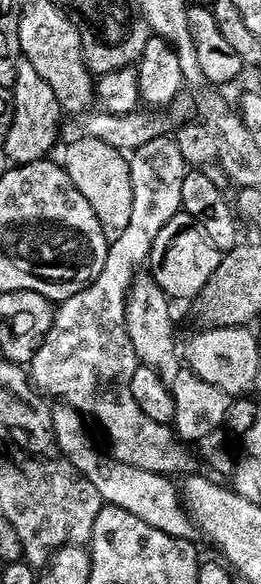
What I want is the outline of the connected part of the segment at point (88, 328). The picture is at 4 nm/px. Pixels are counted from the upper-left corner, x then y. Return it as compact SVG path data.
M167 134L154 137L152 140L146 142L144 145L138 145L136 150L131 152L130 158L128 159L128 168L130 169L130 185L132 186L132 204L130 205L130 225L126 225L126 229L115 232L114 238L108 244L108 252L106 253L106 261L102 265L102 273L98 273L98 277L93 283L86 289L82 289L78 293L74 293L74 297L63 300L55 308L52 325L47 331L43 332L42 338L44 339L40 343L40 348L32 355L32 375L30 371L30 383L37 392L43 393L45 391L48 395L57 395L57 400L63 401L67 406L73 407L76 411L80 412L81 416L87 417L88 415L92 419L97 419L100 422L102 430L108 434L108 439L112 442L110 447L111 454L115 455L116 458L121 459L124 463L134 465L138 469L146 469L147 471L153 471L159 475L166 475L169 477L176 477L179 471L183 473L192 473L197 470L196 463L192 460L192 455L187 446L181 440L177 439L173 428L163 423L156 423L153 419L147 419L143 413L138 409L138 405L134 401L134 397L130 393L130 377L132 376L132 370L138 366L138 360L134 349L130 345L130 337L126 333L126 325L124 324L124 313L126 311L126 297L128 296L128 286L132 284L132 278L138 273L138 267L136 263L143 264L147 260L148 255L152 251L154 245L154 237L158 237L158 229L162 229L162 225L166 225L166 221L170 221L170 217L174 217L181 210L180 202L182 201L182 181L184 180L184 172L186 170L186 164L182 153L178 149L175 138L169 137Z

